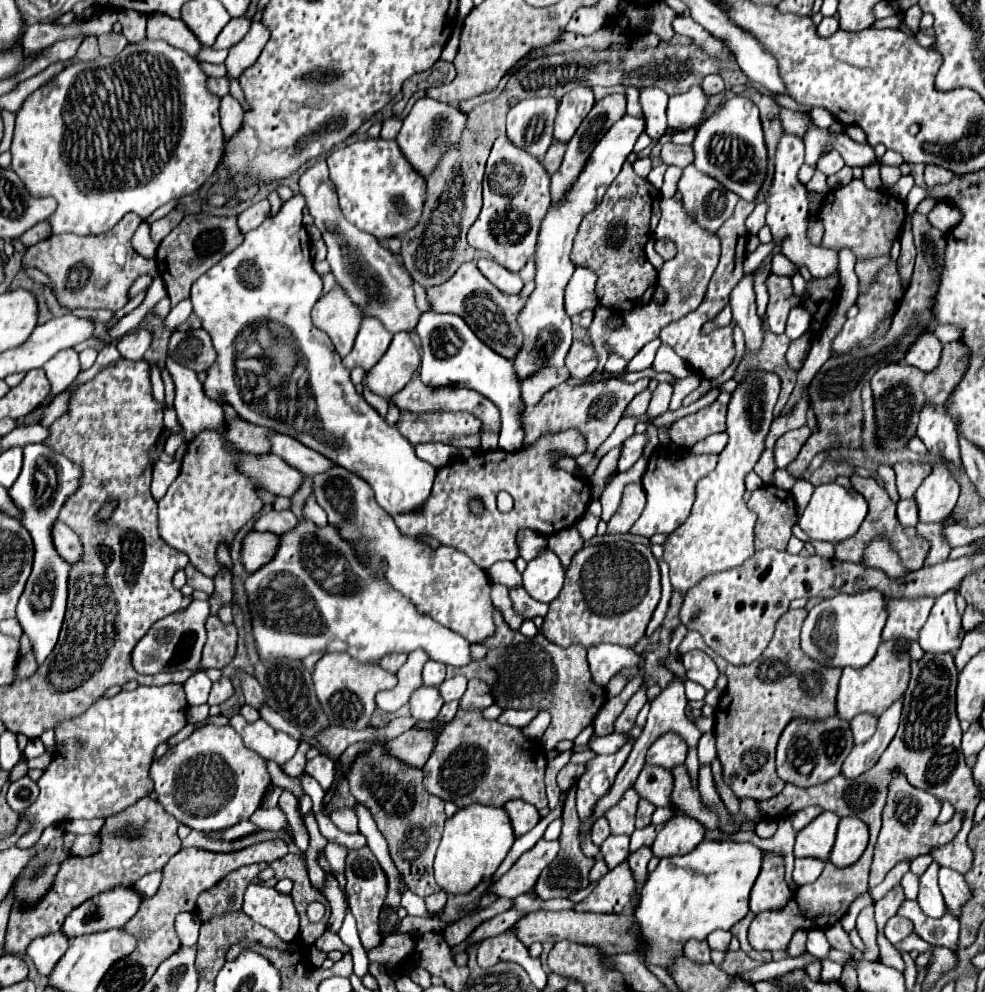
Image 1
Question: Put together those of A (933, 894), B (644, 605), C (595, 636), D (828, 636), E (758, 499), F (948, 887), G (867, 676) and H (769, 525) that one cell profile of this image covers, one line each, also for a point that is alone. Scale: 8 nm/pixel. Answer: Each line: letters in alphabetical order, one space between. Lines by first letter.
A
B C
D
E H
F
G

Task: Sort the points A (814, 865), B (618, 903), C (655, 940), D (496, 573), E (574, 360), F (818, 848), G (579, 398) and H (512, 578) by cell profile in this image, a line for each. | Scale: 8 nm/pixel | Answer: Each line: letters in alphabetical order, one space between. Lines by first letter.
A
B
C
D H
E
F
G

